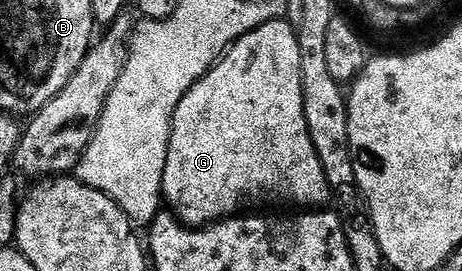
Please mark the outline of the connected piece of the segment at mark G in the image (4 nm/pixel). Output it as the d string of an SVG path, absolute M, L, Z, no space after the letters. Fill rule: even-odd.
M288 20L272 21L240 37L183 95L173 116L161 191L177 220L190 227L224 222L228 213L264 201L321 205L331 197L323 163L319 163L315 143L311 143L307 131L307 115L303 115L299 43L296 28Z

